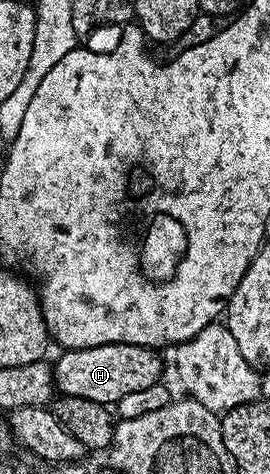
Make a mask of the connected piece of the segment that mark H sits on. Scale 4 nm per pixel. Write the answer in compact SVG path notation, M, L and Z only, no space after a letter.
M109 343L99 347L89 347L72 351L69 349L61 352L62 356L56 360L56 387L62 395L71 395L77 399L87 399L107 405L117 405L120 397L128 397L128 393L136 393L140 389L148 389L156 385L163 378L162 359L153 347L128 345L127 343Z

